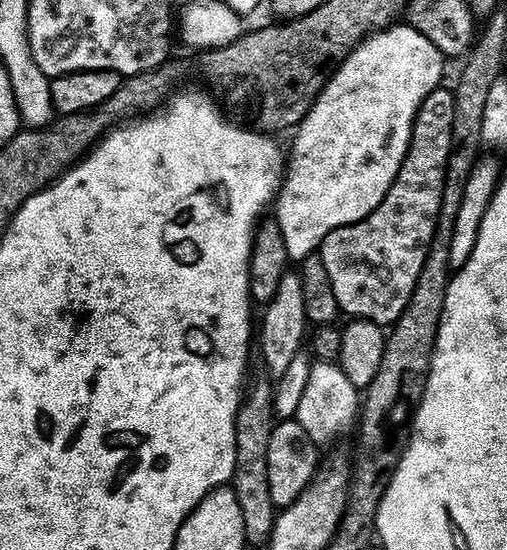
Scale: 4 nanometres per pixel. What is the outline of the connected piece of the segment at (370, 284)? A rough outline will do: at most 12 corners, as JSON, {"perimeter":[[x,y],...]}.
{"perimeter":[[453,89],[419,103],[371,215],[319,256],[341,313],[399,319],[435,235]]}

